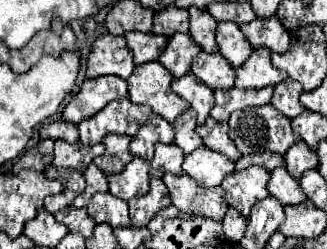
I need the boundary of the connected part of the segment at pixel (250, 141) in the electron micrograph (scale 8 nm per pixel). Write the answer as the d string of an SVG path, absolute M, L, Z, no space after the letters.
M262 105L262 107L246 107L242 111L234 111L230 115L230 137L236 143L238 151L242 155L250 153L264 153L264 151L274 151L278 155L284 155L288 147L298 143L298 135L290 127L290 119L282 115L274 105Z

